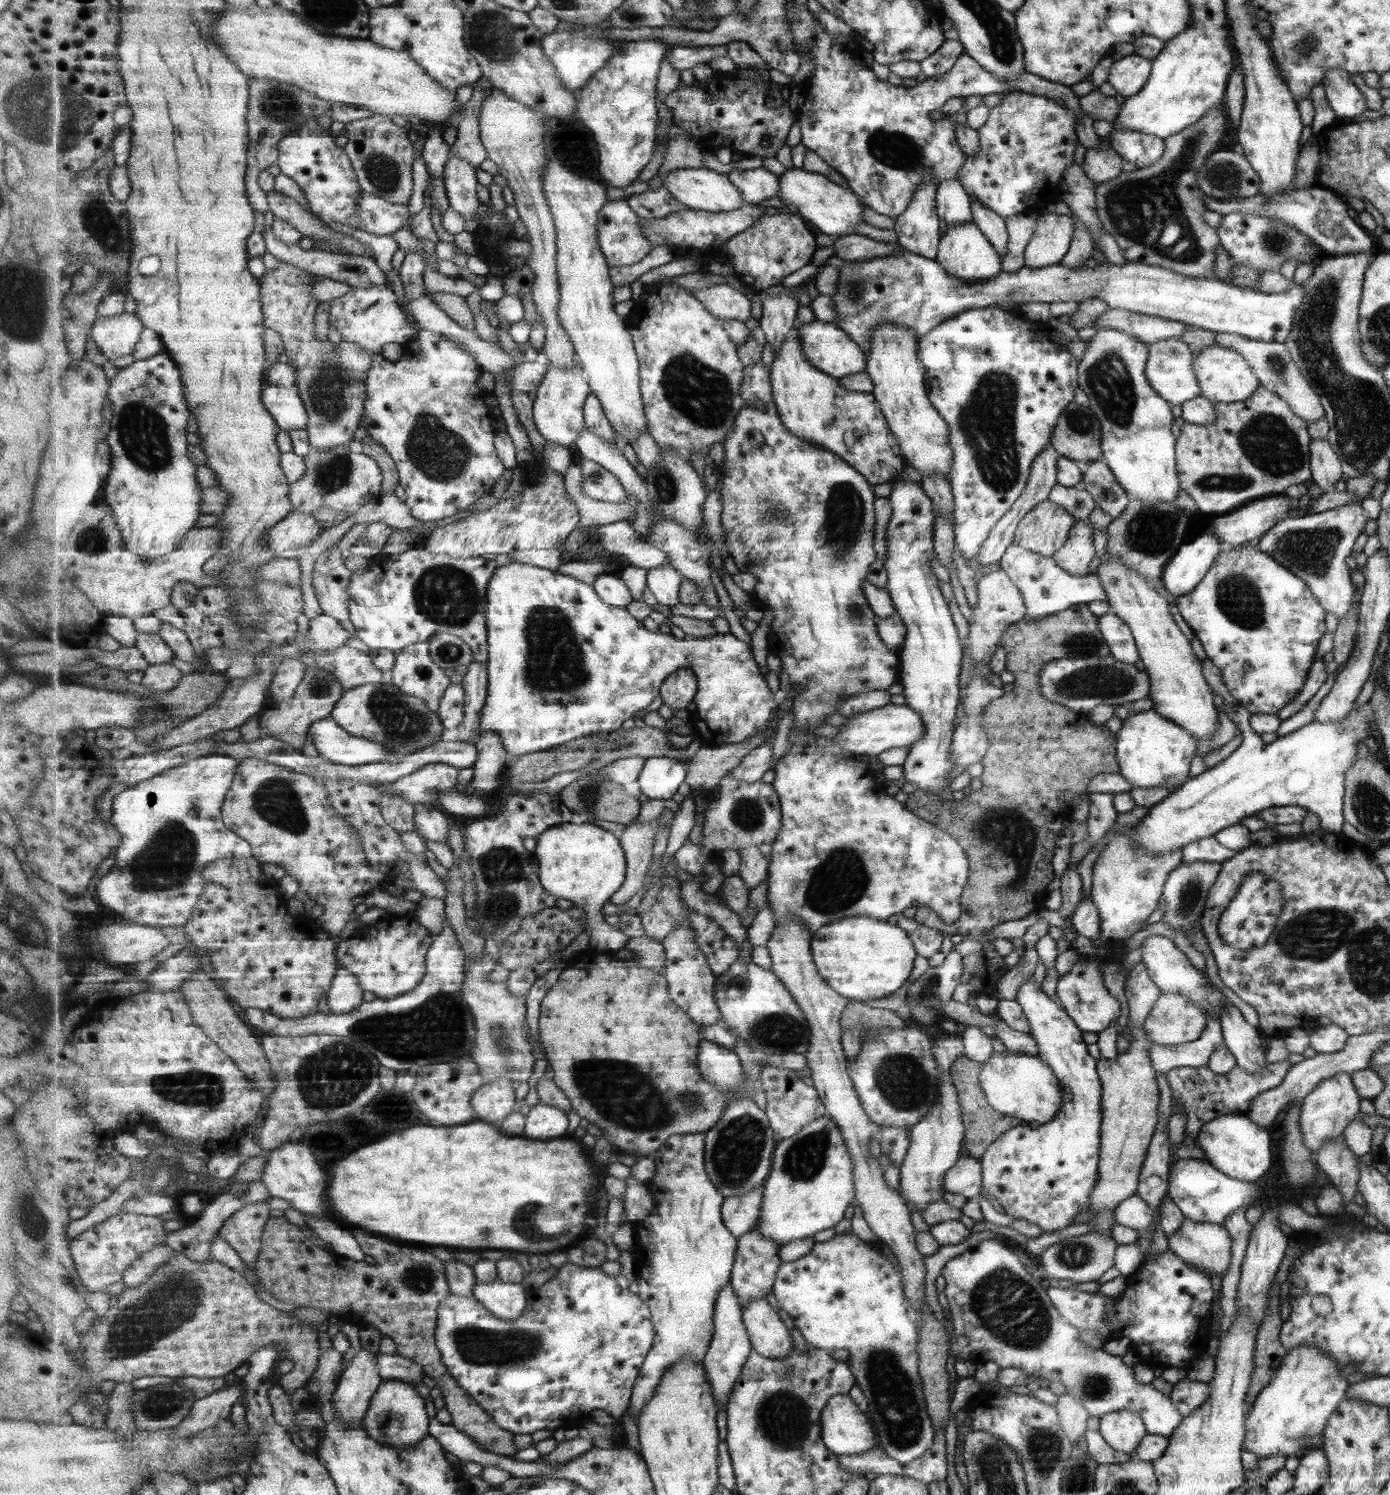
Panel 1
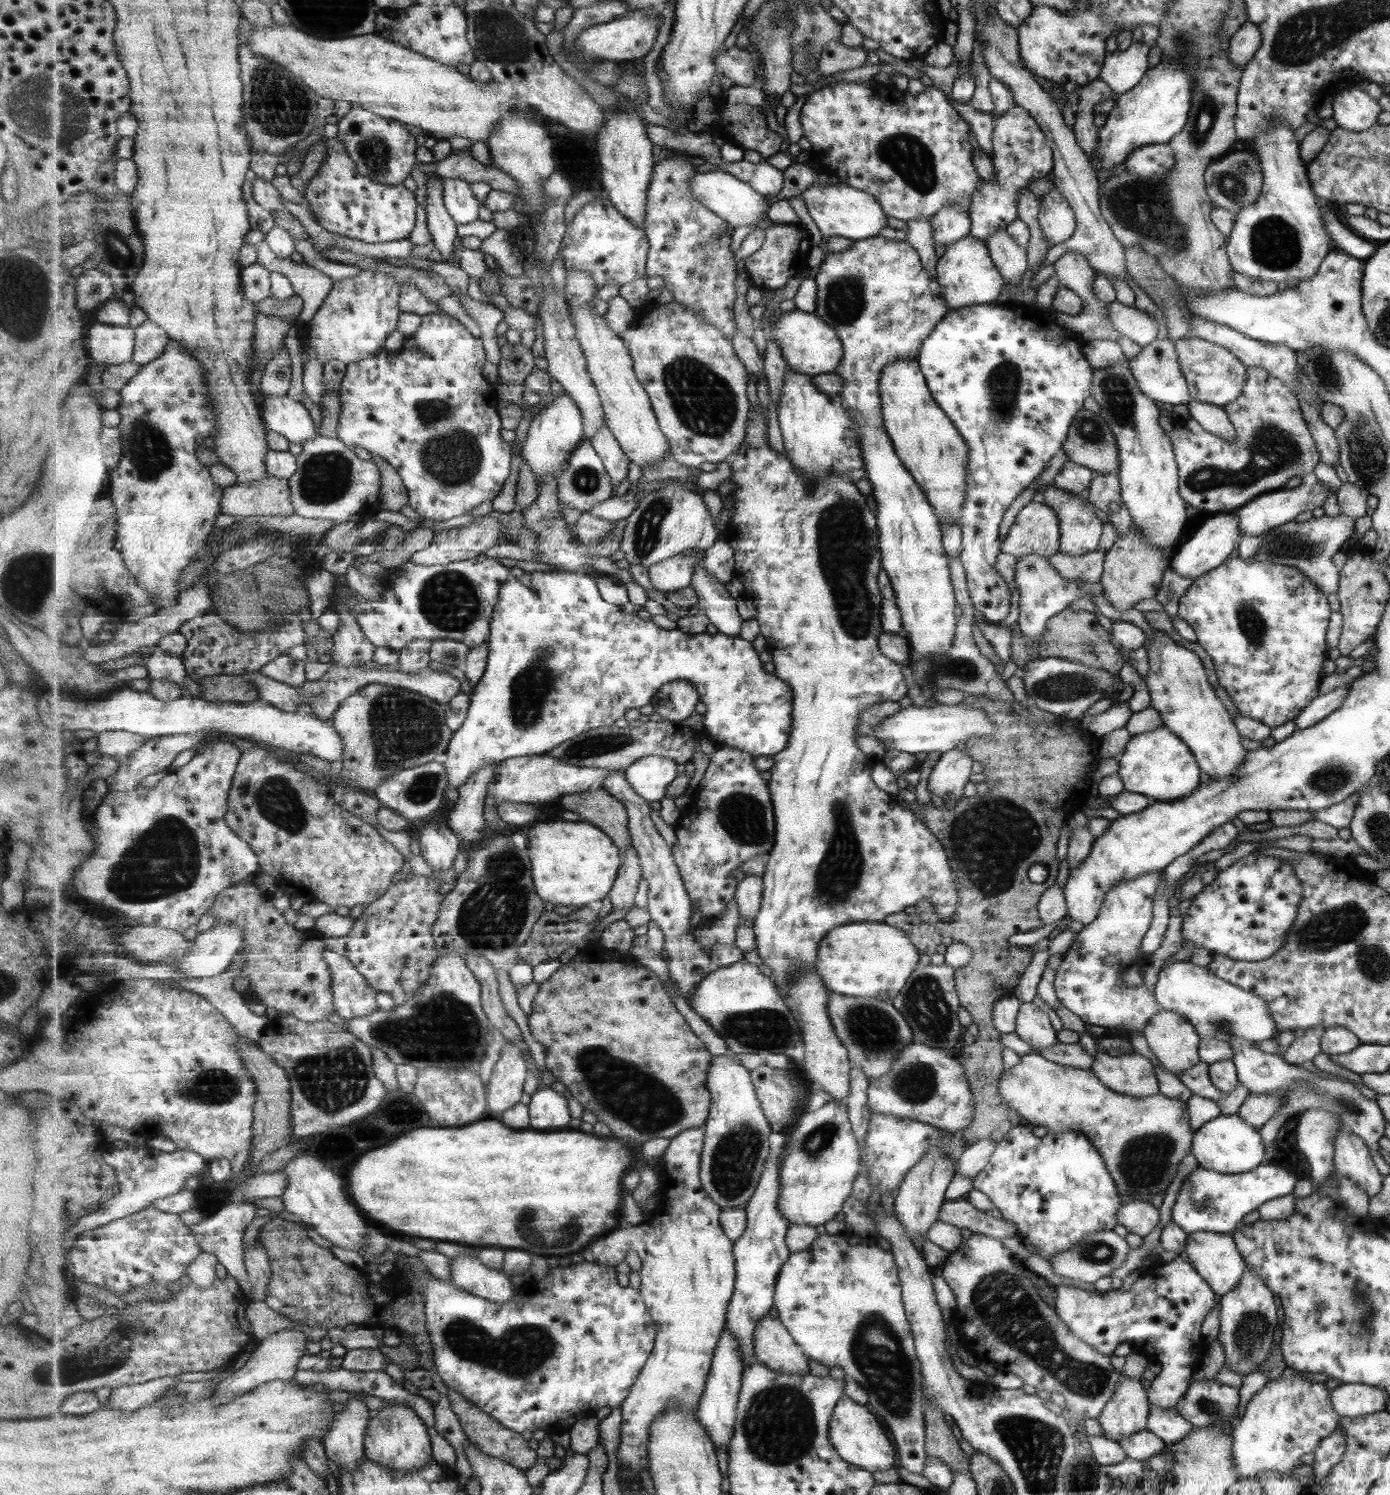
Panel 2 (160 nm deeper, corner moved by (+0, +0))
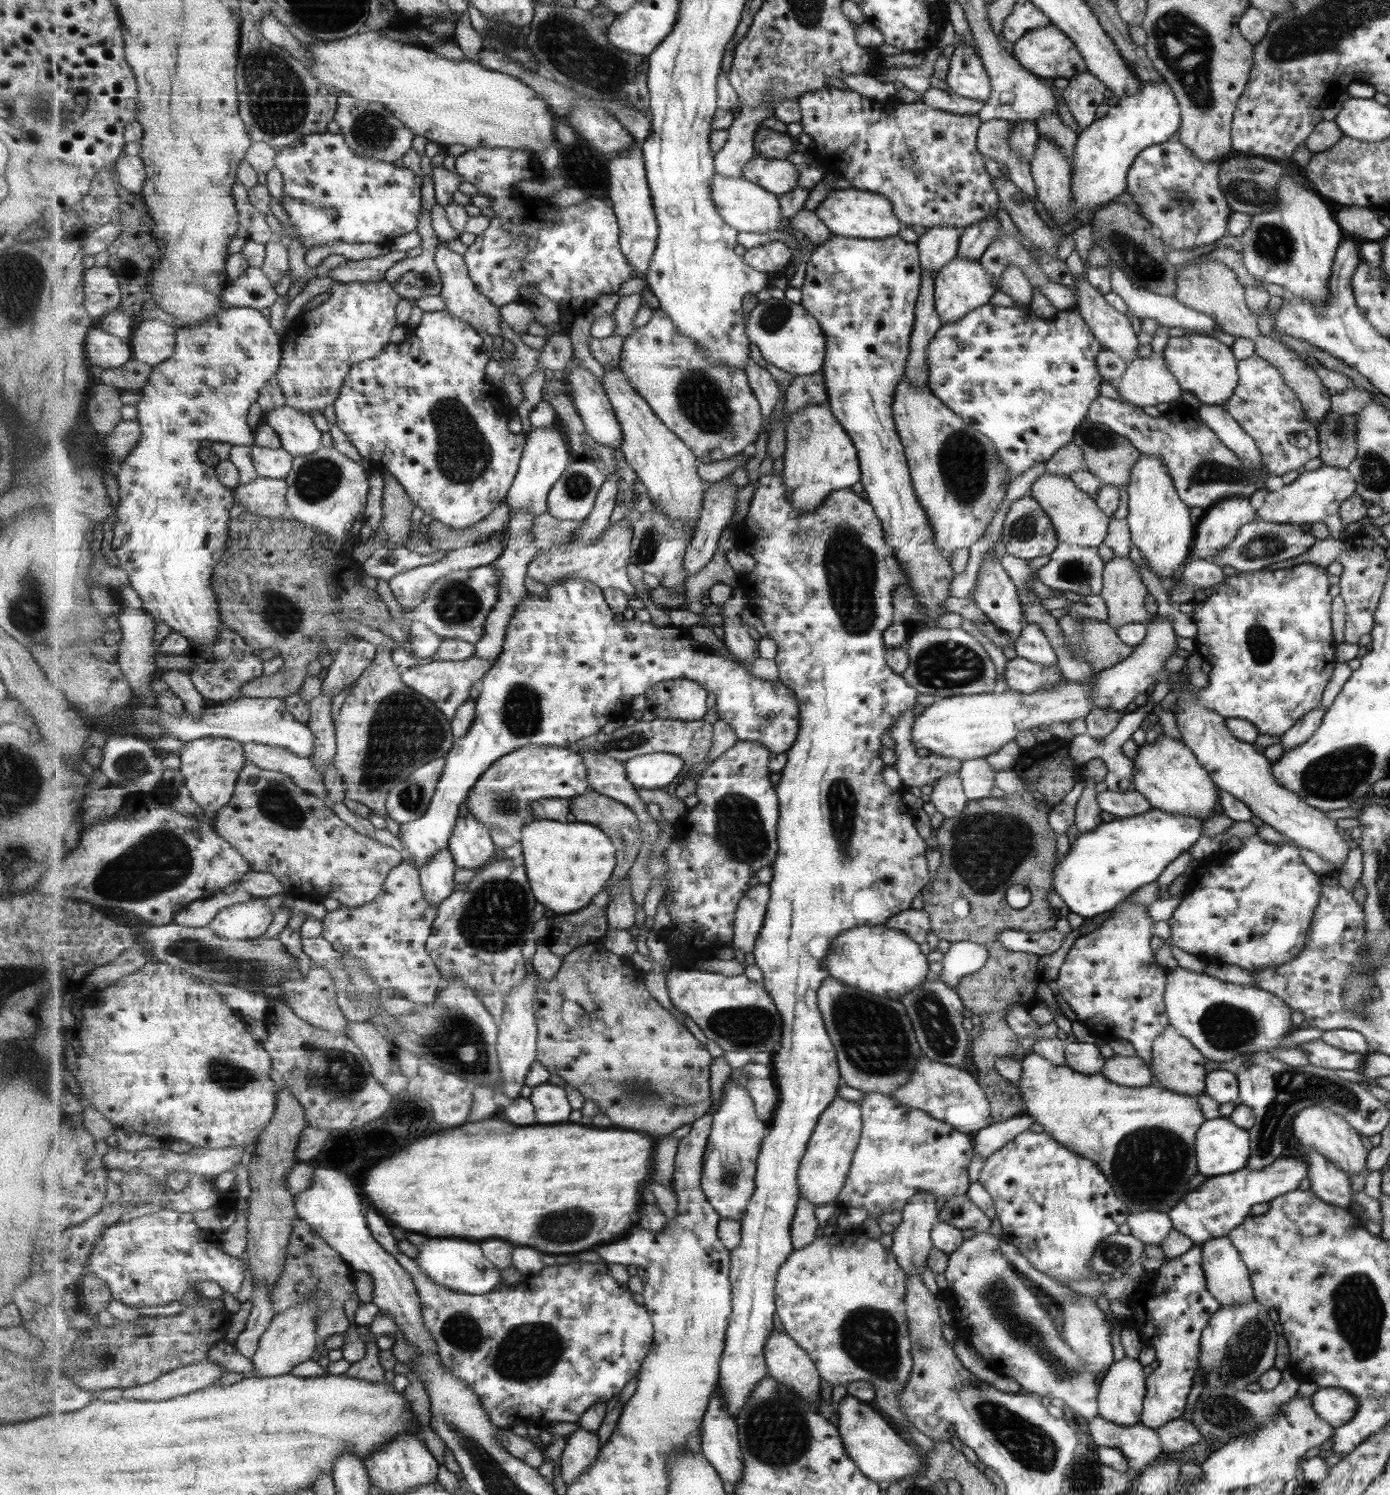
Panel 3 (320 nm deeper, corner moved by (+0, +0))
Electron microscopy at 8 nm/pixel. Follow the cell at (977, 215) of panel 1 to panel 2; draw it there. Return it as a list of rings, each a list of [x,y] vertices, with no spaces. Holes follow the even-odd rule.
[[[1006,230],[995,231],[986,241],[991,261],[1007,283],[1021,280],[1027,270],[1027,254],[1009,238]]]

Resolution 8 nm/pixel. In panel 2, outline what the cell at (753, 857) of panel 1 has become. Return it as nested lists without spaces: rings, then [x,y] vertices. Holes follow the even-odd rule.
[[[745,875],[740,880],[738,891],[736,892],[739,923],[754,922],[759,916],[764,888],[764,878],[762,875]]]

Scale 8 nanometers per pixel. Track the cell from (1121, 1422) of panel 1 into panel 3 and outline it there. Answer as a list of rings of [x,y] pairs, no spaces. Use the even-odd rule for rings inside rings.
[[[1123,1357],[1119,1360],[1111,1361],[1106,1375],[1101,1378],[1098,1384],[1098,1416],[1106,1422],[1119,1427],[1139,1424],[1139,1415],[1142,1412],[1142,1400],[1146,1396],[1146,1388],[1143,1388],[1143,1380],[1145,1380],[1145,1374],[1143,1374],[1141,1364],[1137,1362],[1137,1359]]]

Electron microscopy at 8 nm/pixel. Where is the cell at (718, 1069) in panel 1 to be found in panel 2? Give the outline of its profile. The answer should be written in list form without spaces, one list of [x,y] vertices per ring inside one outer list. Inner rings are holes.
[[[712,1056],[707,1078],[711,1110],[706,1125],[706,1143],[700,1178],[703,1189],[722,1209],[747,1205],[756,1193],[769,1158],[769,1134],[774,1132],[756,1095],[752,1071],[737,1058]]]

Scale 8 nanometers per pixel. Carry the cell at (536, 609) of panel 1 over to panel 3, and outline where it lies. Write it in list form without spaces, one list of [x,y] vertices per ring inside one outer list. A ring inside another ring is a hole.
[[[585,578],[547,586],[547,592],[548,597],[541,598],[529,592],[526,599],[518,604],[503,652],[480,685],[480,697],[476,700],[478,715],[471,731],[465,737],[454,740],[454,747],[447,755],[445,772],[427,813],[416,821],[402,825],[399,840],[414,856],[412,863],[418,869],[425,867],[438,852],[450,848],[461,806],[466,804],[475,783],[499,758],[529,744],[572,747],[585,738],[601,733],[603,726],[611,720],[623,719],[632,709],[633,698],[646,695],[657,683],[687,679],[715,694],[717,714],[733,730],[737,741],[759,742],[771,749],[772,754],[778,755],[787,753],[799,737],[801,708],[795,692],[779,681],[773,684],[758,680],[739,664],[747,661],[741,661],[737,656],[733,658],[735,662],[727,660],[714,647],[691,639],[685,629],[655,627],[650,621],[643,623],[636,618],[624,621],[611,610],[604,589]]]

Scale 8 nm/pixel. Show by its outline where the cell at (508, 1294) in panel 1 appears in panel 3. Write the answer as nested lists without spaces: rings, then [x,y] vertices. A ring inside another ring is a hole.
[[[429,1238],[419,1246],[416,1263],[422,1271],[433,1279],[433,1283],[453,1292],[467,1295],[481,1295],[493,1292],[501,1284],[501,1269],[496,1268],[483,1252],[479,1244],[459,1240],[459,1238]]]

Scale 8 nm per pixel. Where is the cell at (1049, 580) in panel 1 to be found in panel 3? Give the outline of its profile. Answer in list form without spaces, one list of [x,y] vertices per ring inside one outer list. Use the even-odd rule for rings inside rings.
[[[1025,624],[1018,639],[1013,642],[1017,656],[1039,666],[1057,666],[1055,651],[1037,624]]]

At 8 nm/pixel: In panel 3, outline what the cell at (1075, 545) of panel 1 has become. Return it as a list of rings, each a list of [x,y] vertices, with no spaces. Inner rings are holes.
[[[1041,473],[1030,486],[1028,493],[1050,517],[1059,543],[1097,547],[1103,542],[1109,517],[1098,507],[1093,497],[1085,494],[1068,475]]]

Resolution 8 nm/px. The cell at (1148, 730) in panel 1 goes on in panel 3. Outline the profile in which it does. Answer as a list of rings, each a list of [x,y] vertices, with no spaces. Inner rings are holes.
[[[1159,735],[1154,743],[1143,742],[1133,763],[1133,784],[1152,809],[1171,815],[1206,820],[1215,813],[1216,787],[1197,757],[1181,741]]]

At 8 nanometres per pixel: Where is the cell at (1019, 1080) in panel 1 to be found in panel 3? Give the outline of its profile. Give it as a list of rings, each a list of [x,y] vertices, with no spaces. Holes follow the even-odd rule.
[[[1031,1049],[1027,1051],[1027,1056],[1023,1057],[1020,1065],[1022,1071],[1017,1086],[1019,1088],[1019,1096],[1024,1100],[1025,1113],[1031,1115],[1036,1122],[1041,1124],[1043,1132],[1047,1133],[1050,1137],[1054,1137],[1054,1140],[1059,1145],[1062,1145],[1063,1148],[1070,1150],[1071,1153],[1083,1159],[1093,1162],[1095,1167],[1103,1174],[1103,1177],[1107,1178],[1107,1181],[1110,1182],[1111,1189],[1114,1190],[1118,1199],[1125,1202],[1129,1213],[1154,1211],[1167,1214],[1188,1193],[1187,1184],[1189,1184],[1191,1178],[1198,1172],[1194,1152],[1195,1135],[1198,1132],[1198,1128],[1206,1120],[1194,1096],[1187,1096],[1183,1093],[1172,1093],[1169,1090],[1158,1087],[1156,1084],[1135,1088],[1118,1085],[1112,1081],[1108,1081],[1100,1072],[1094,1075],[1084,1075],[1083,1073],[1075,1072],[1074,1069],[1065,1065],[1051,1064],[1050,1061],[1034,1053]]]

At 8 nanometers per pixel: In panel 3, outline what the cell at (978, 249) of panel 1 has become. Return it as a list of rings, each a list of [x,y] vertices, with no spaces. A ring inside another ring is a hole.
[[[955,256],[951,263],[935,273],[933,290],[935,312],[939,317],[939,323],[945,325],[963,319],[974,308],[987,304],[991,295],[997,292],[997,286],[992,282],[992,278],[983,269],[983,266],[979,265],[979,260],[965,261],[965,259]]]

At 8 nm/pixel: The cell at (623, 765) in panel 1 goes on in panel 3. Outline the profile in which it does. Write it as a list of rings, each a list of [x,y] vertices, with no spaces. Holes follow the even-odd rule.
[[[529,744],[499,758],[475,783],[469,793],[466,807],[470,816],[487,829],[497,828],[510,835],[513,828],[524,828],[536,818],[531,805],[547,798],[583,796],[591,790],[588,768],[583,757],[572,747],[537,746]]]

